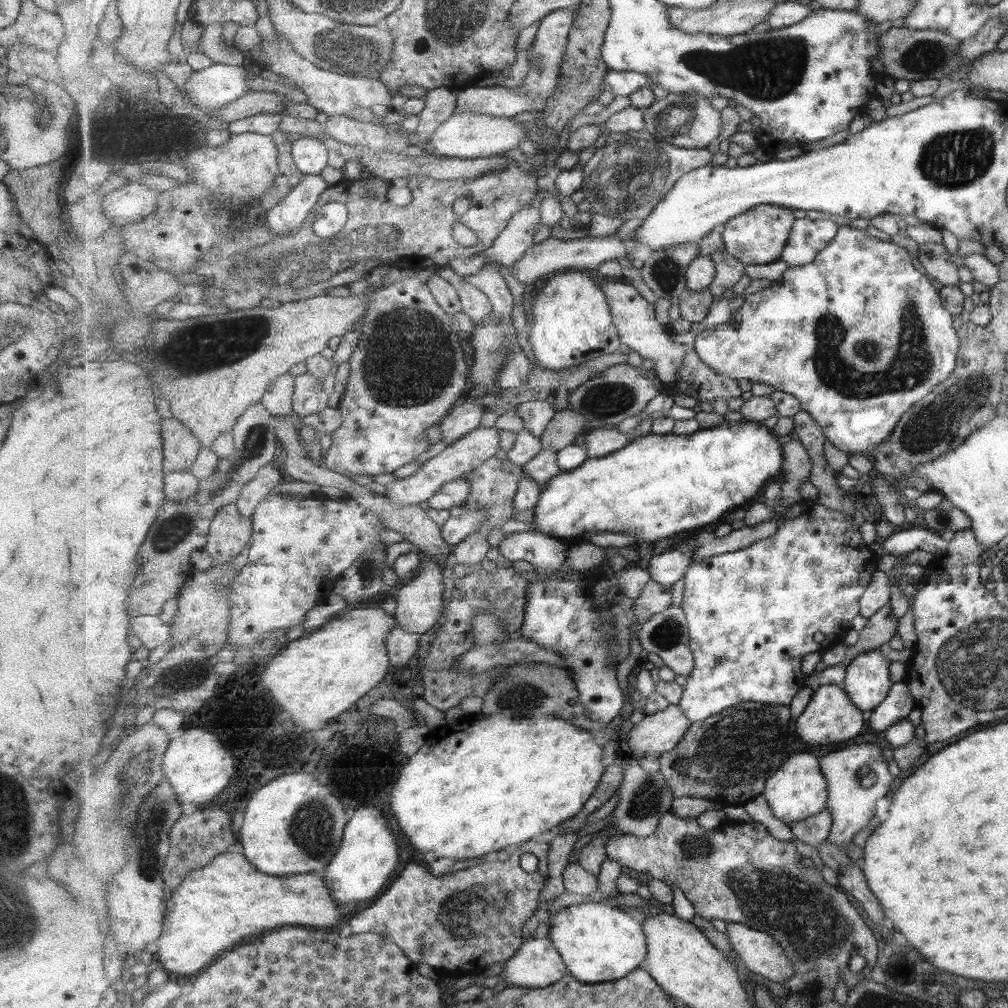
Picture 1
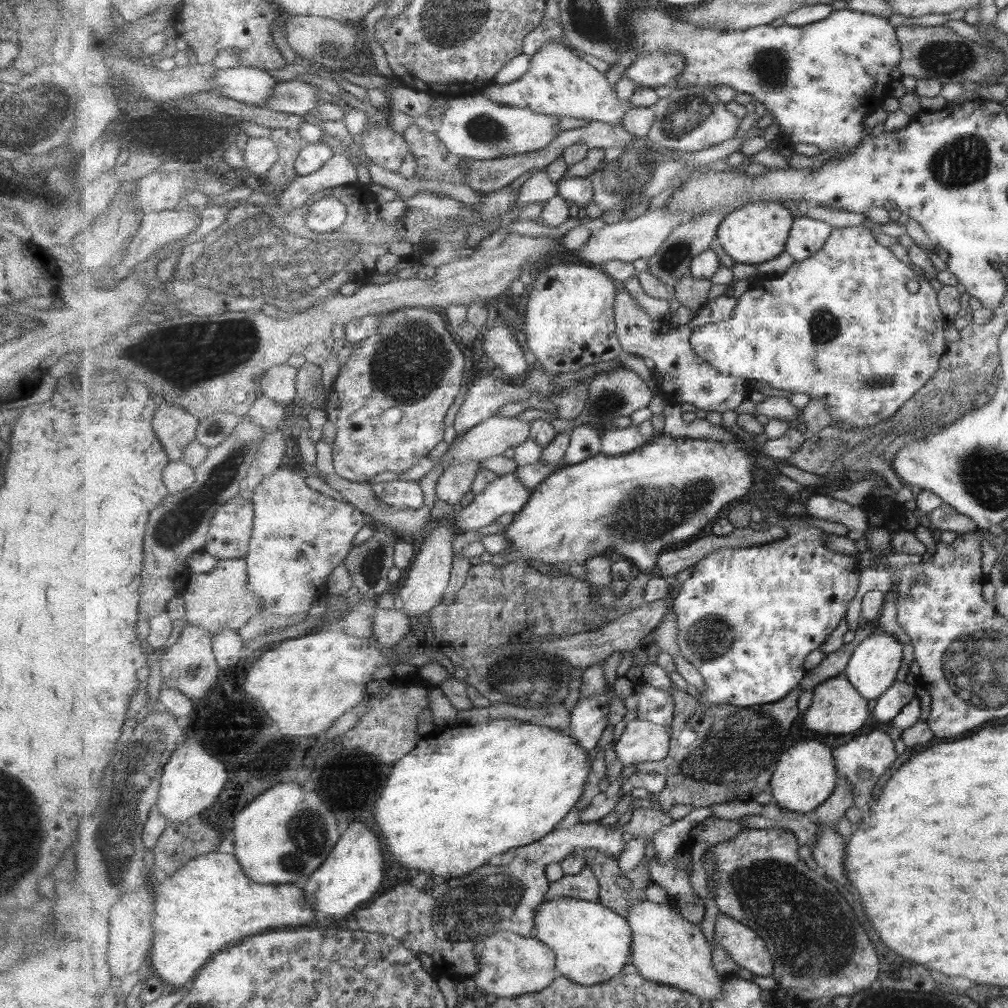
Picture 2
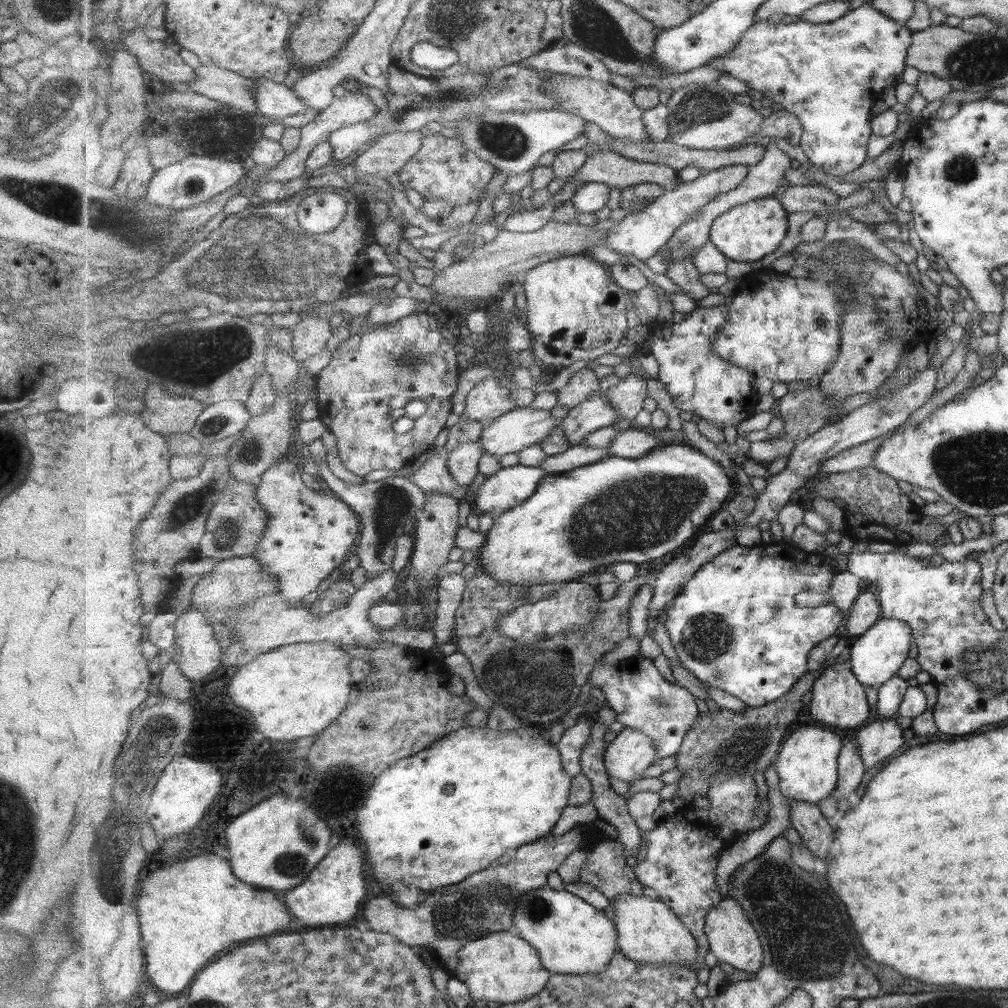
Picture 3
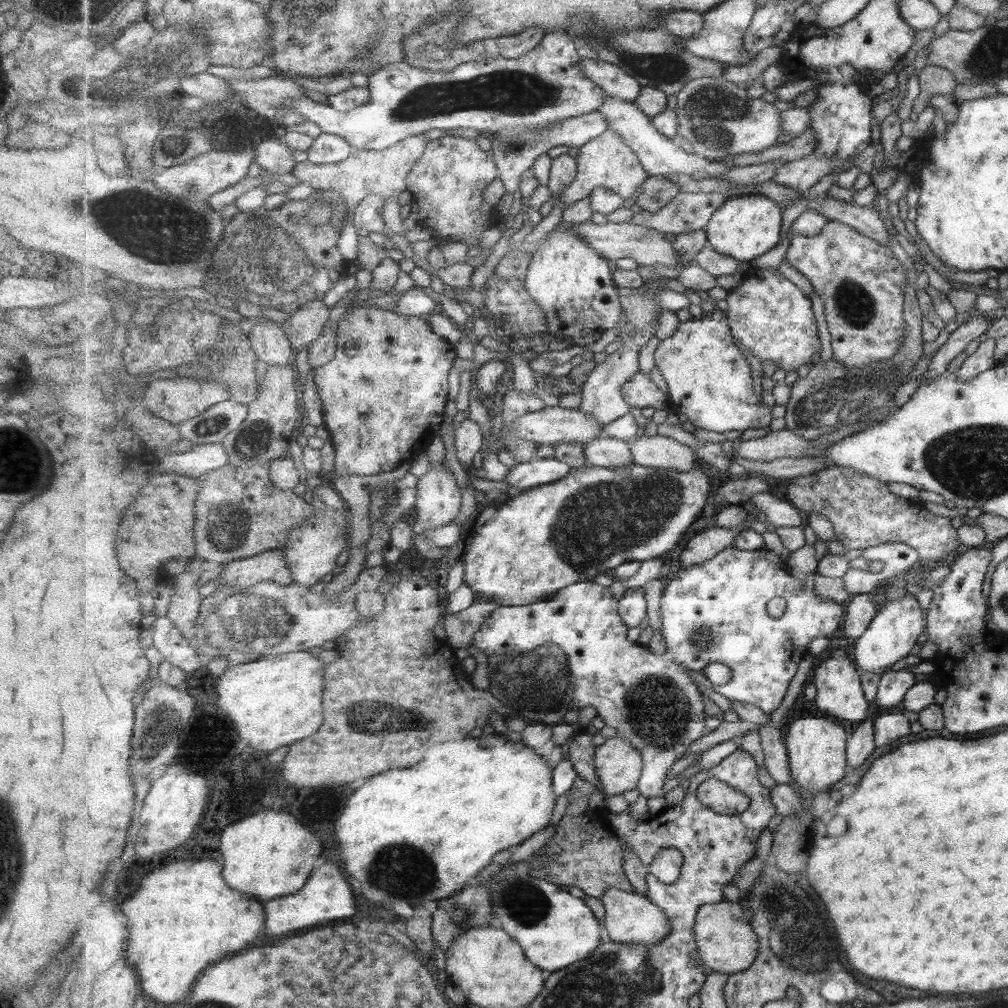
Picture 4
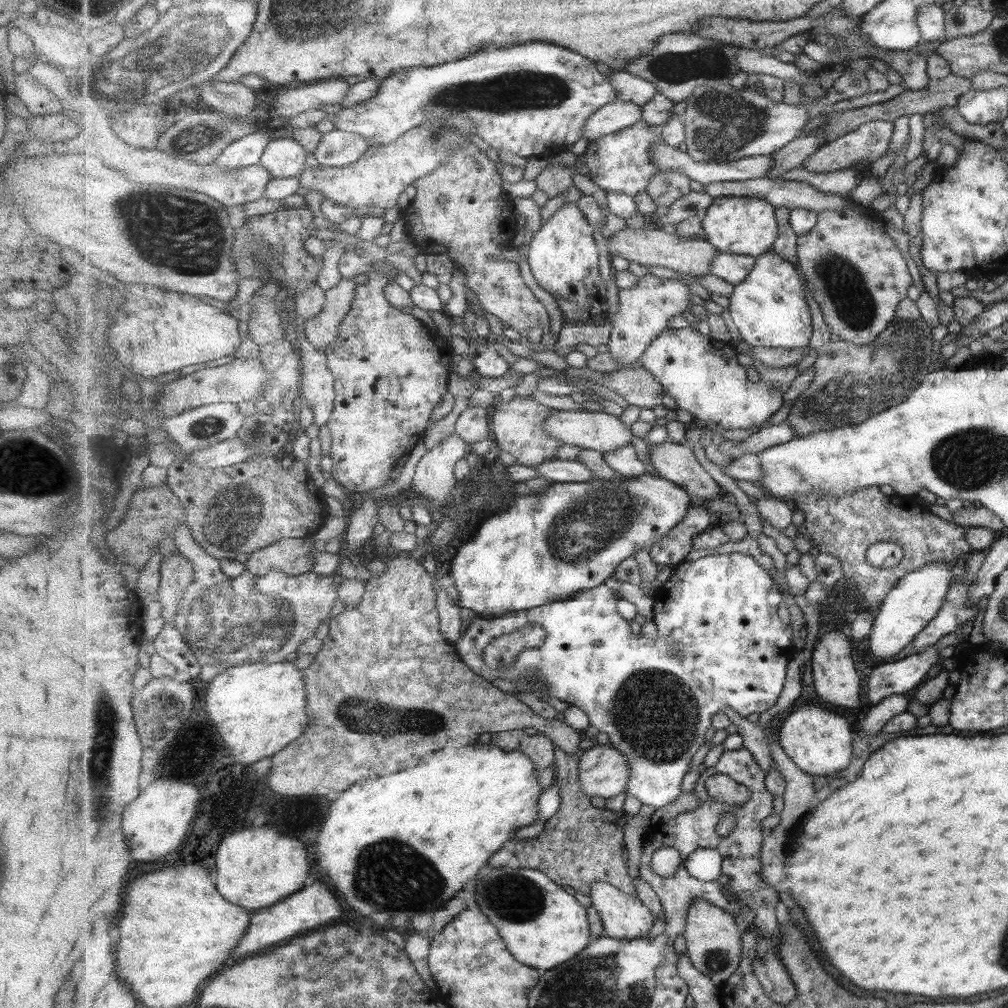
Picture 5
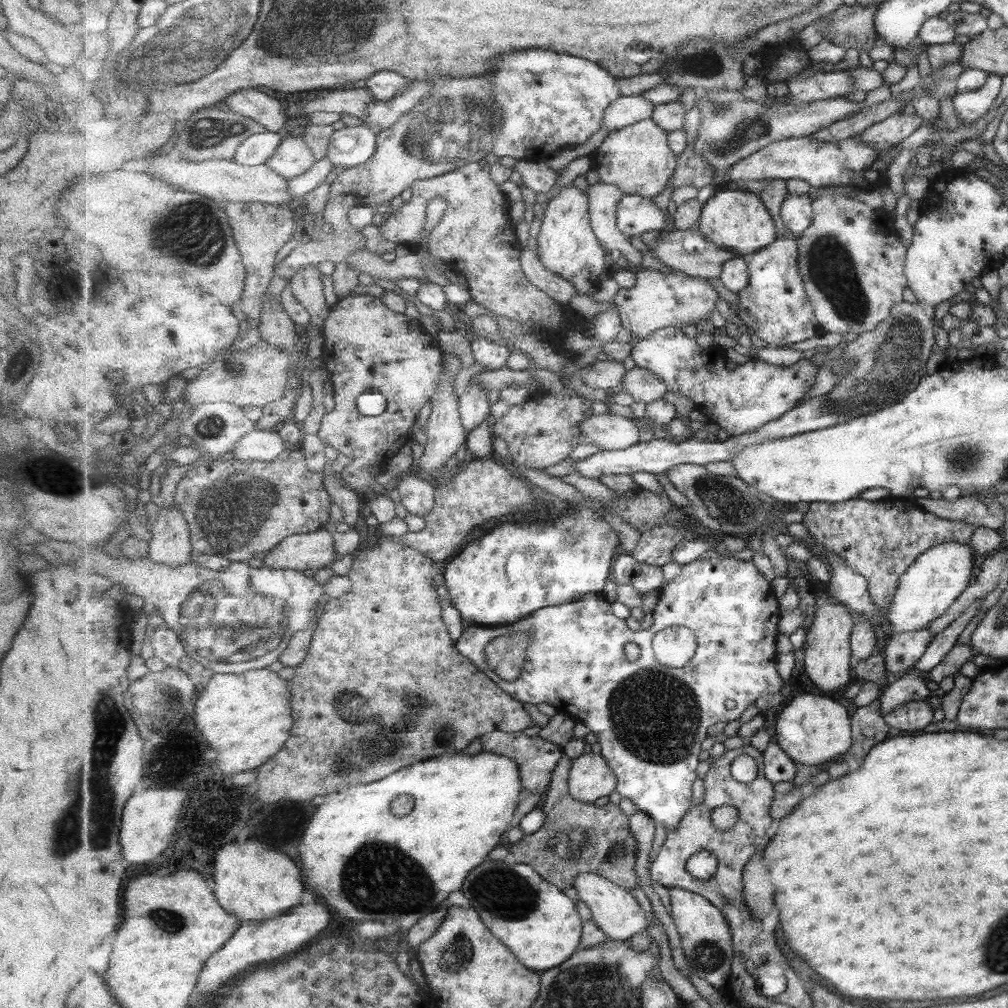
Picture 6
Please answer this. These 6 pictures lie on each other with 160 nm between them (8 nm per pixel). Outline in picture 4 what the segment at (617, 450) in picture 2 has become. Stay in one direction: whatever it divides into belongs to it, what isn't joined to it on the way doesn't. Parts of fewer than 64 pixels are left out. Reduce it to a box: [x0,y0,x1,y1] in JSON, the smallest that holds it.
[631,436,701,472]

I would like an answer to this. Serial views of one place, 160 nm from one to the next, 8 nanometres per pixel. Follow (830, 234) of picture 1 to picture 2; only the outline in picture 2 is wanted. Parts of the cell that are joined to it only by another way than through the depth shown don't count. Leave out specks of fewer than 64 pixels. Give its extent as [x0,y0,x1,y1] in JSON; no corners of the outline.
[786,215,834,262]

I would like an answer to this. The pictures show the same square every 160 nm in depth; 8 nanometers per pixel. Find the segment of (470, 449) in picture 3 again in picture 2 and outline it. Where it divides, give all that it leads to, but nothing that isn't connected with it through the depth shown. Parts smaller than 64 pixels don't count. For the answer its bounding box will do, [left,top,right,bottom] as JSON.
[436,460,481,509]

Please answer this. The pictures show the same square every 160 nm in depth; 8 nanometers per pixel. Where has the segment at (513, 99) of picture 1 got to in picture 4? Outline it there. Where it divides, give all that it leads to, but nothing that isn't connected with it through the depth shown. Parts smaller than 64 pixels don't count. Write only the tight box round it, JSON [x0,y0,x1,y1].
[598,95,735,178]

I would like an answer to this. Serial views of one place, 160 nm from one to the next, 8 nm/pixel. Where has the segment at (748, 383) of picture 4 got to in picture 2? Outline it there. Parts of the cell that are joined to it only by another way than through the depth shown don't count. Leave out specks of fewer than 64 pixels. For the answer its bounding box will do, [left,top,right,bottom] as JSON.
[613,287,751,413]

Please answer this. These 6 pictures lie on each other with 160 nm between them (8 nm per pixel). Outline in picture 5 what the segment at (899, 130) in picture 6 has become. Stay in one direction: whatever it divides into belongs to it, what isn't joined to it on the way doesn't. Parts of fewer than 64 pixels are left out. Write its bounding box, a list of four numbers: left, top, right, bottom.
[802,120,893,173]

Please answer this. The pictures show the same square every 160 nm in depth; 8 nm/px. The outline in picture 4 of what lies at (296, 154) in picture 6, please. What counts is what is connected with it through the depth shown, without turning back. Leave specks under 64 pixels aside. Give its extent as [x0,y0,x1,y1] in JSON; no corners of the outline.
[256,138,297,175]

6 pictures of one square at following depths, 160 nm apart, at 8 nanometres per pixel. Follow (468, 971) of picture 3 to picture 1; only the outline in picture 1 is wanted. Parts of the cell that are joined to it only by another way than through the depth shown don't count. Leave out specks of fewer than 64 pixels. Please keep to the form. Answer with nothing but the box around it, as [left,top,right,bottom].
[499,936,568,988]

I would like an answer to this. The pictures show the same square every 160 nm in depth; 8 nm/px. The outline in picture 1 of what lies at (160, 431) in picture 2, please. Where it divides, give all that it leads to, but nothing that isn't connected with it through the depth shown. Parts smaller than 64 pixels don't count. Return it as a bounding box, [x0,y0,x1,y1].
[164,417,203,471]

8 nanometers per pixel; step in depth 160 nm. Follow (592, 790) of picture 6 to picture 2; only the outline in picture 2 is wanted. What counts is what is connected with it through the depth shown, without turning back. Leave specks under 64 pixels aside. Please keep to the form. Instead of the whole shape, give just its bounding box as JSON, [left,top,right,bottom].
[612,718,672,767]

